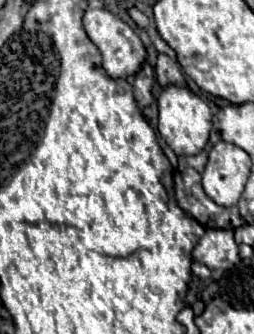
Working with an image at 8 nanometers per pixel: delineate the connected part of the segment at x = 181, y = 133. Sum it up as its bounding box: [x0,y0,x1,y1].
[158,85,212,155]

